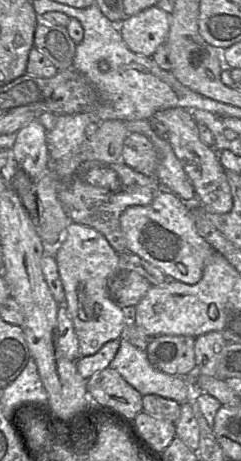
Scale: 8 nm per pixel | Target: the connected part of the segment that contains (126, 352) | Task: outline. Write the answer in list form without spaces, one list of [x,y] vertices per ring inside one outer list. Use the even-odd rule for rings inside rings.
[[[120,338],[120,347],[109,367],[115,369],[142,396],[156,394],[183,403],[193,402],[193,395],[198,392],[185,376],[169,375],[156,369],[145,350],[125,338]]]

